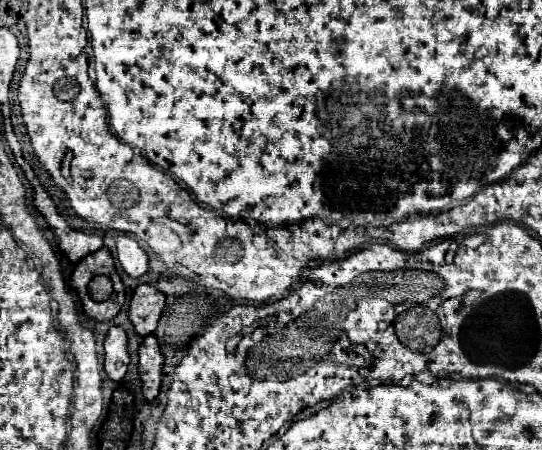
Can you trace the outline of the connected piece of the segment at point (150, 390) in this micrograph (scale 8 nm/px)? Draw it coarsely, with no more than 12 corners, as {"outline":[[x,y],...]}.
{"outline":[[156,336],[138,348],[138,372],[146,404],[160,394],[162,352]]}

